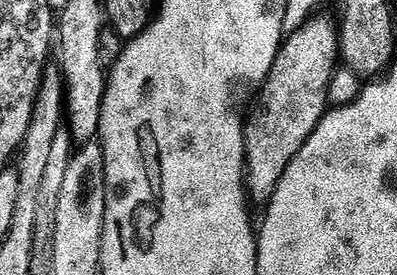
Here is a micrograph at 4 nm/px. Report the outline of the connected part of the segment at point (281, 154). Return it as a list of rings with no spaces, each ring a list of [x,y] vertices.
[[[320,17],[310,18],[304,26],[291,31],[285,37],[264,85],[261,86],[259,95],[251,107],[252,115],[250,113],[247,115],[244,128],[246,185],[249,199],[253,203],[266,204],[272,199],[278,180],[282,180],[282,172],[290,168],[290,160],[294,160],[294,156],[302,152],[302,144],[310,140],[314,128],[318,128],[318,124],[330,109],[328,101],[330,80],[336,75],[338,63],[341,61],[340,31],[333,19],[331,22],[328,18]]]

